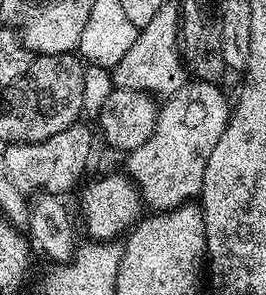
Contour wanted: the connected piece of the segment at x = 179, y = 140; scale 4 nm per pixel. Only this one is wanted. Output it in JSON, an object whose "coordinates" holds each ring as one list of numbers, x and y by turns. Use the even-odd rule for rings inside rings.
{"coordinates":[[188,80,159,106,157,124,153,136,141,144,141,148,126,155,125,173,143,196,152,211,172,210,190,200,199,198,199,189,205,176,205,164,221,132,225,132,231,119,232,103,218,90,215,82]]}

